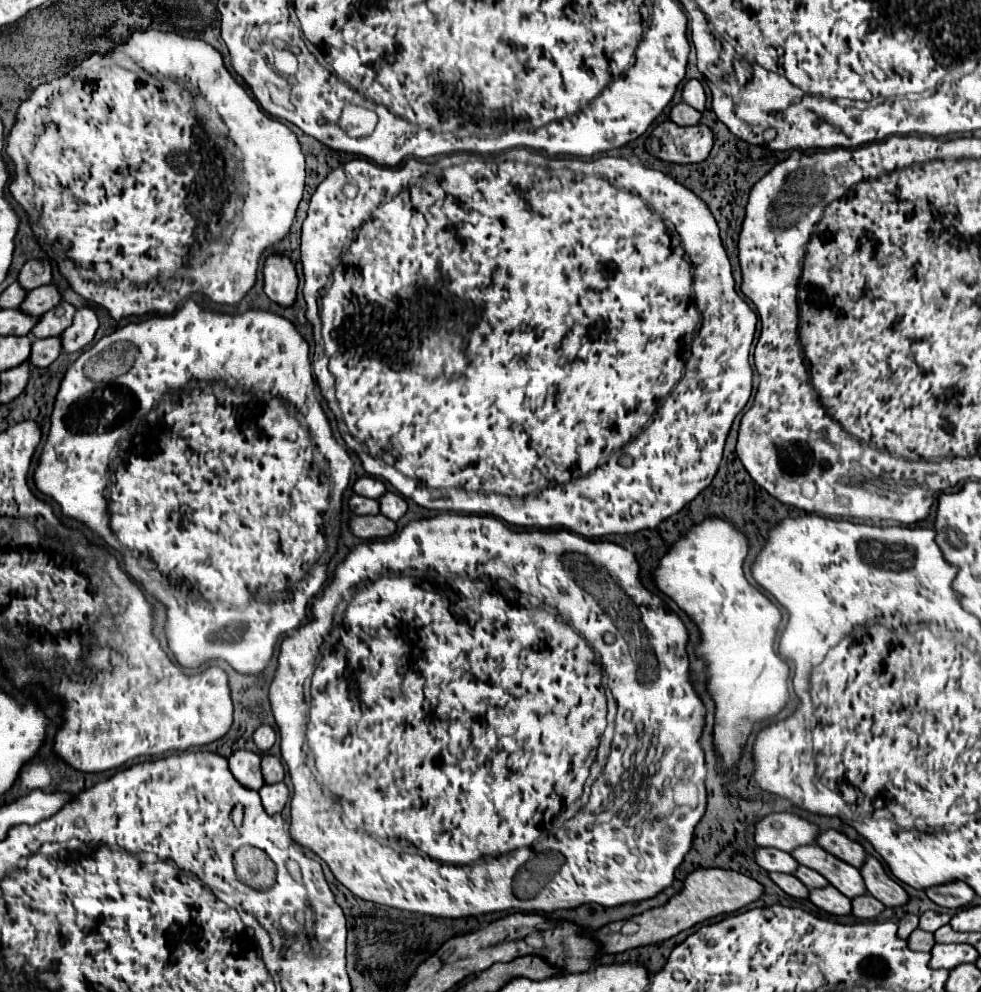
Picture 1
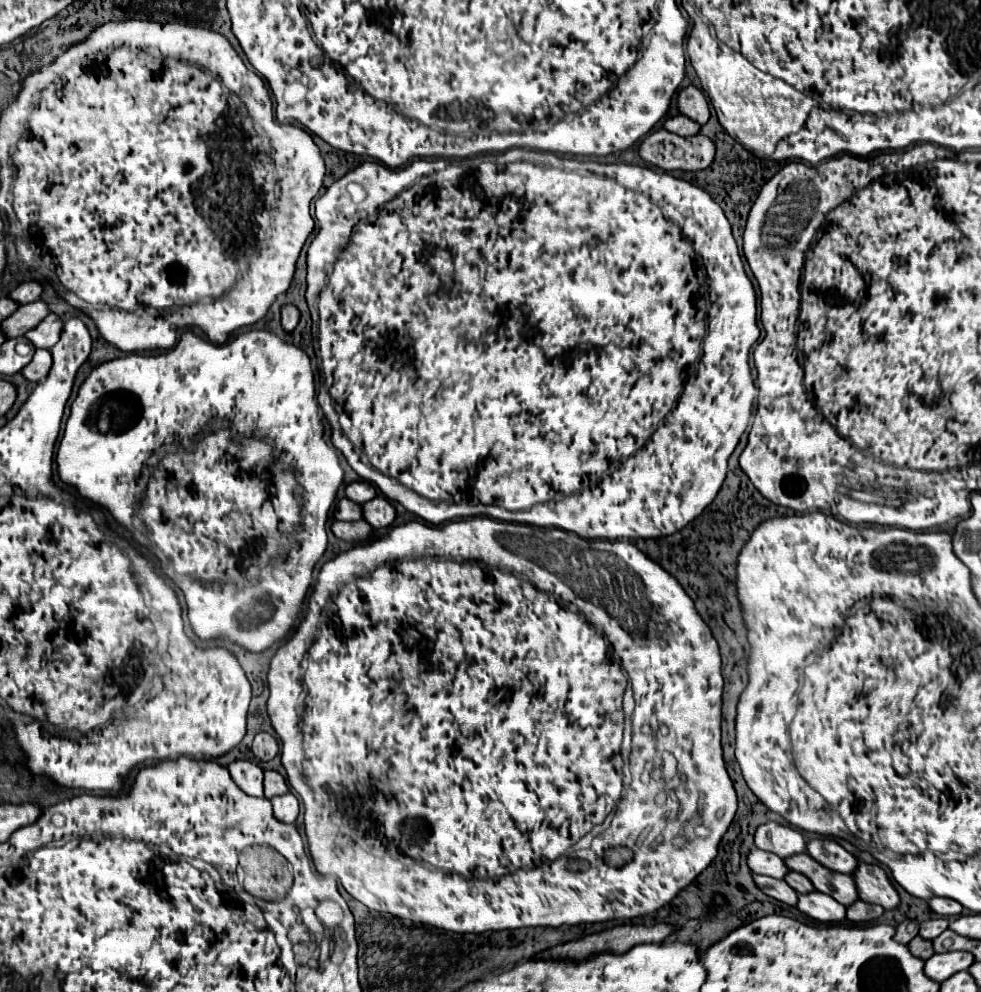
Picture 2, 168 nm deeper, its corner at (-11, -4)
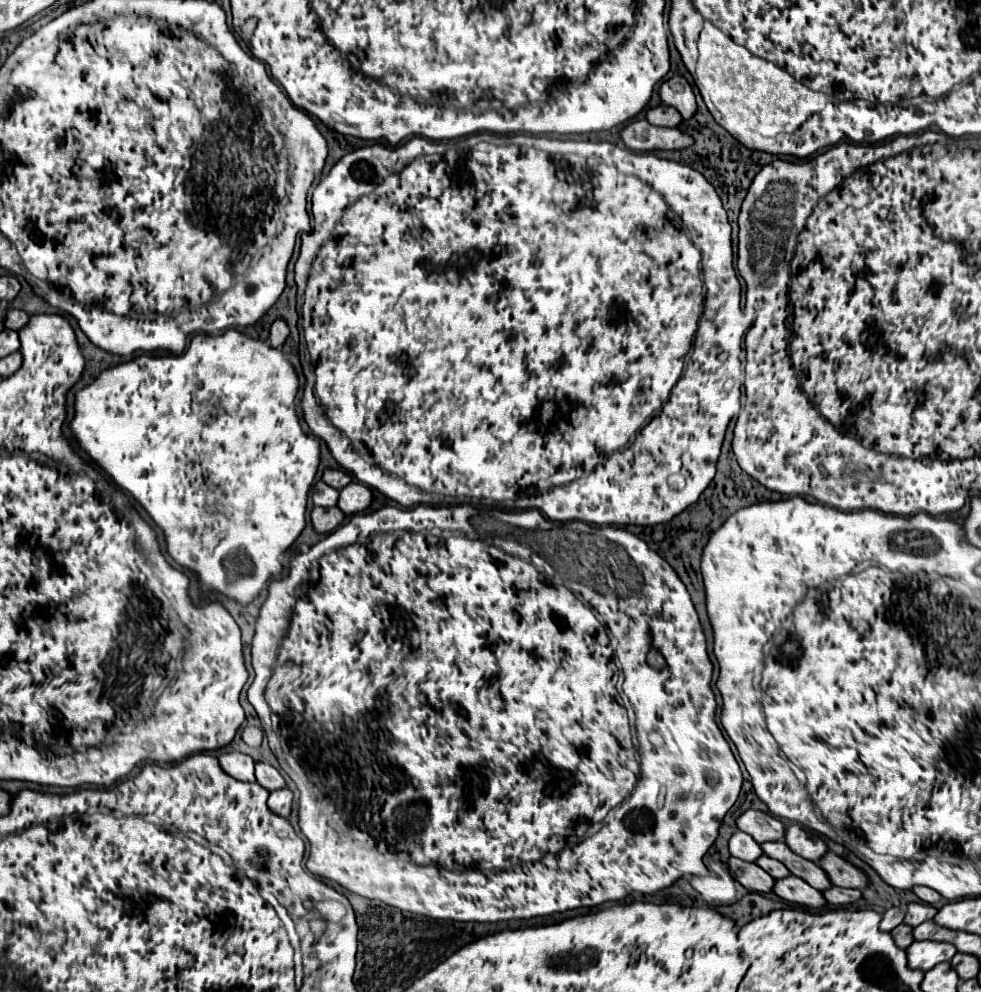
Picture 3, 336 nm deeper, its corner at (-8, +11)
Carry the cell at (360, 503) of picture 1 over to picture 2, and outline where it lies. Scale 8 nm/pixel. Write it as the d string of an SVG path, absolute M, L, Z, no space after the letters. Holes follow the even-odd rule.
M347 498L337 500L333 516L335 516L335 520L349 520L349 522L363 518L361 516L361 506L355 504L355 502L351 502L351 500L347 500Z

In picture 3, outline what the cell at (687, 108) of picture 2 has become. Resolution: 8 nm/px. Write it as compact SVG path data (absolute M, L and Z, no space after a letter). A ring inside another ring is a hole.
M674 75L660 85L660 99L664 105L678 109L684 119L690 119L696 113L694 91L682 75Z

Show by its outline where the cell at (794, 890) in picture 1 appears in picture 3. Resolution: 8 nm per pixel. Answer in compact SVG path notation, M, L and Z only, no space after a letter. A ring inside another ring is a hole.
M736 857L730 859L730 873L736 881L740 881L746 889L750 891L758 891L758 893L766 893L766 891L772 891L772 885L776 883L776 879L766 873L764 869L760 869L758 865L754 863L746 863L746 861L740 861Z

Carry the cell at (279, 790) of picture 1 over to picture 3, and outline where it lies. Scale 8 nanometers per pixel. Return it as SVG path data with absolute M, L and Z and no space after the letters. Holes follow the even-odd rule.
M288 787L272 791L270 797L268 797L268 807L270 807L274 813L278 813L278 815L288 817L290 811L292 811L292 791L290 791Z

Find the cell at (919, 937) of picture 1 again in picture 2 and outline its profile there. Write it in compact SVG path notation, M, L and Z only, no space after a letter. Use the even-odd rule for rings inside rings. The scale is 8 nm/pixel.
M915 936L909 944L909 952L921 960L927 960L933 956L933 948L931 948L931 942L929 940L923 940L921 936Z

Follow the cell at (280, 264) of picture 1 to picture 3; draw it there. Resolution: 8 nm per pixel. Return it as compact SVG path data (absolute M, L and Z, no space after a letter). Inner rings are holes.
M278 317L274 323L272 323L272 329L270 329L270 345L272 347L278 347L286 341L288 337L288 325L282 317Z

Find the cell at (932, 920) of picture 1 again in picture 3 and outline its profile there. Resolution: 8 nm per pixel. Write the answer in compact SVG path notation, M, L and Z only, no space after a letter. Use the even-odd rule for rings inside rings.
M910 903L908 905L908 913L904 917L904 923L910 927L916 927L928 919L934 919L934 915L938 913L938 909L934 905L928 903Z

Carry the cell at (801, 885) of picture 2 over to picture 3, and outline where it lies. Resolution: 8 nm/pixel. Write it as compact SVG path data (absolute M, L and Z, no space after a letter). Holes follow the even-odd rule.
M762 855L760 861L756 861L756 865L766 869L774 879L784 879L784 877L792 875L792 873L788 873L788 869L786 869L786 865L782 861L774 861L772 857L766 857L766 855Z

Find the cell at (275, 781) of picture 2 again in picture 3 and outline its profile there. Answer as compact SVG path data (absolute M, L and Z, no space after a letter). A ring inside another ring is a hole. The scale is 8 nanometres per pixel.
M256 763L256 781L268 791L282 789L286 785L284 777L278 773L278 769L274 769L268 763Z

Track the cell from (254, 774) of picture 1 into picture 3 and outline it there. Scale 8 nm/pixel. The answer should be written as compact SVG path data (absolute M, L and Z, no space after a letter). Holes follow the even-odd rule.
M224 753L218 757L220 767L238 781L254 781L254 759L246 753Z

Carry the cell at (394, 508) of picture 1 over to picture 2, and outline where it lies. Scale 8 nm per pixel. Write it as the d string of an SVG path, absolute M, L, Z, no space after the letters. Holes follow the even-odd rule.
M375 496L373 500L363 504L363 520L369 522L369 526L375 530L387 528L395 520L395 510L389 500L385 500L383 496Z

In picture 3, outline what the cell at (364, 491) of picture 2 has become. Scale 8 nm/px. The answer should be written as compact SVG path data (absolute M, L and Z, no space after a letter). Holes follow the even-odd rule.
M326 469L322 475L322 481L326 481L334 489L344 489L344 485L352 483L352 475L340 469Z

